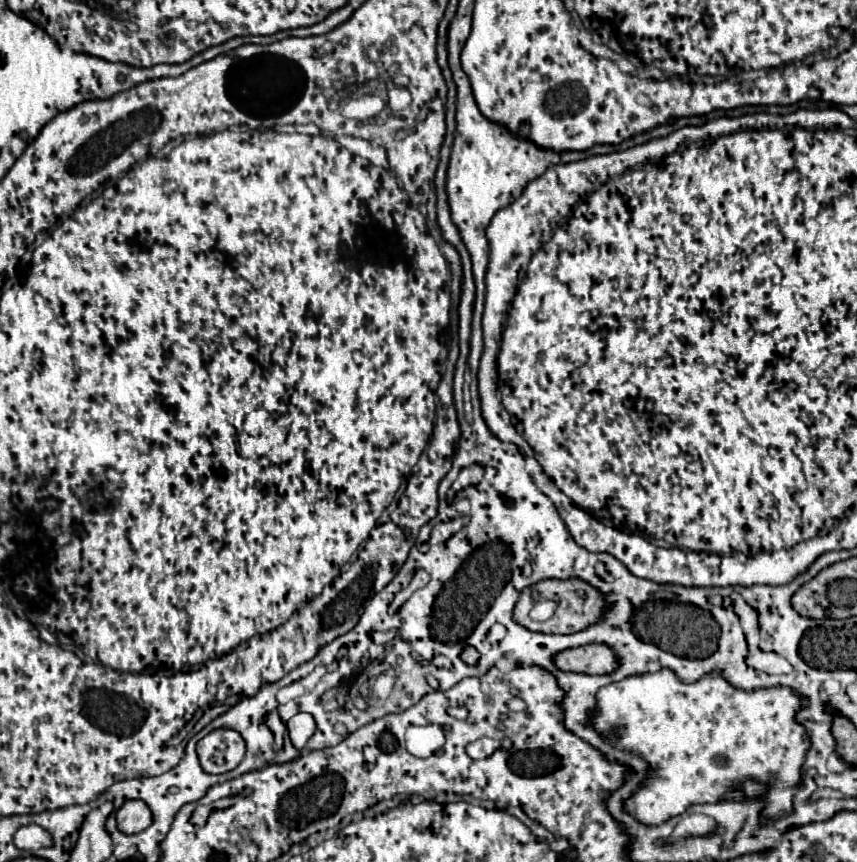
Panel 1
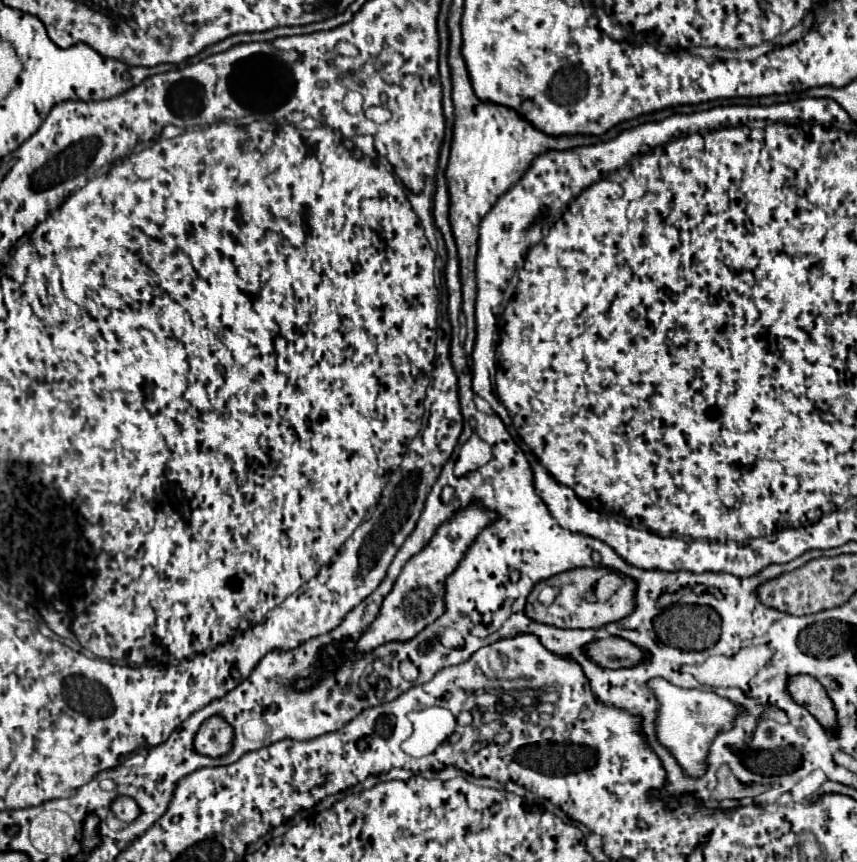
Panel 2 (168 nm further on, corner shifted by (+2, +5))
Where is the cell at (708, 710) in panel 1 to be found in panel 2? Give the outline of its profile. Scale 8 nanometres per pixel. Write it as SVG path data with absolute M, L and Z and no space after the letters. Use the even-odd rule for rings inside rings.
M664 679L648 681L648 687L660 701L660 717L656 719L656 735L660 737L660 743L672 749L672 755L676 761L680 761L680 765L684 765L684 769L688 769L688 773L700 773L700 765L704 765L712 737L728 729L742 709L716 693L702 689L682 689Z

